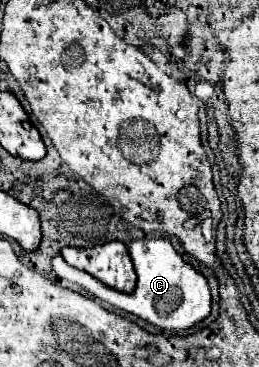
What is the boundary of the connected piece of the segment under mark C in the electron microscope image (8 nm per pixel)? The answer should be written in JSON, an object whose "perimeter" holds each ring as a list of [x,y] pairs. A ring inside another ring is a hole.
{"perimeter":[[[143,238],[143,240],[133,240],[129,244],[129,254],[135,266],[137,274],[137,286],[131,294],[117,292],[115,288],[105,288],[99,280],[93,280],[87,272],[75,270],[73,266],[65,264],[61,254],[53,256],[51,268],[53,272],[69,282],[79,284],[83,290],[87,290],[93,298],[107,302],[119,310],[125,310],[165,332],[183,332],[199,324],[203,318],[209,316],[211,312],[211,294],[209,294],[209,284],[207,278],[195,270],[171,244],[169,238]]]}

